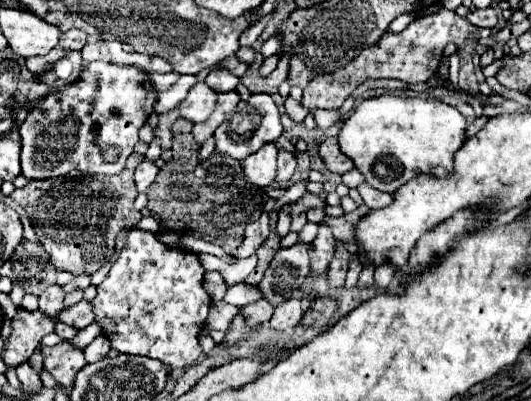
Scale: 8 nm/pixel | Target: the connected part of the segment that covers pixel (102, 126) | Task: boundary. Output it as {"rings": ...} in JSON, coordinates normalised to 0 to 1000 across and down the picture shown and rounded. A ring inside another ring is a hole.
{"rings":[[[168,155],[156,195],[85,239],[40,309],[40,434],[55,449],[122,439],[134,424],[160,434],[224,434],[258,359],[258,329],[277,304],[296,254],[288,214],[273,209],[277,180],[254,165]],[[198,369],[224,374],[217,404],[198,404]]]}

